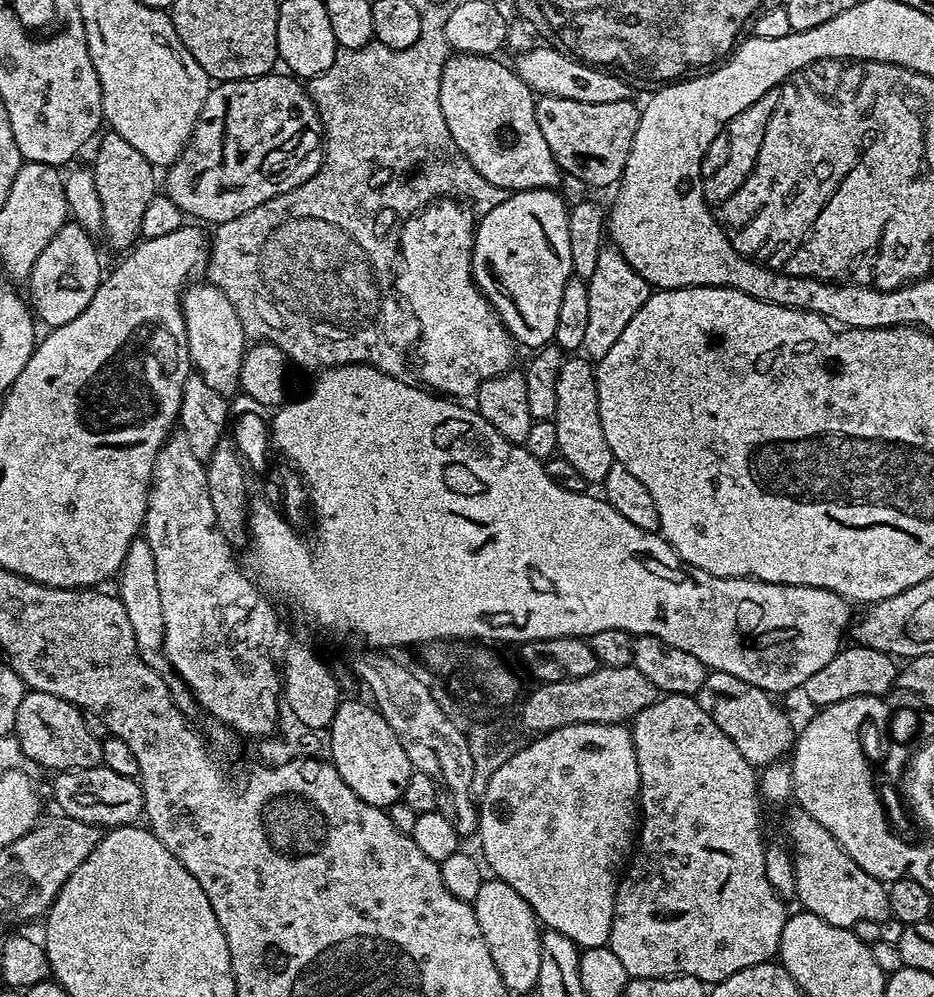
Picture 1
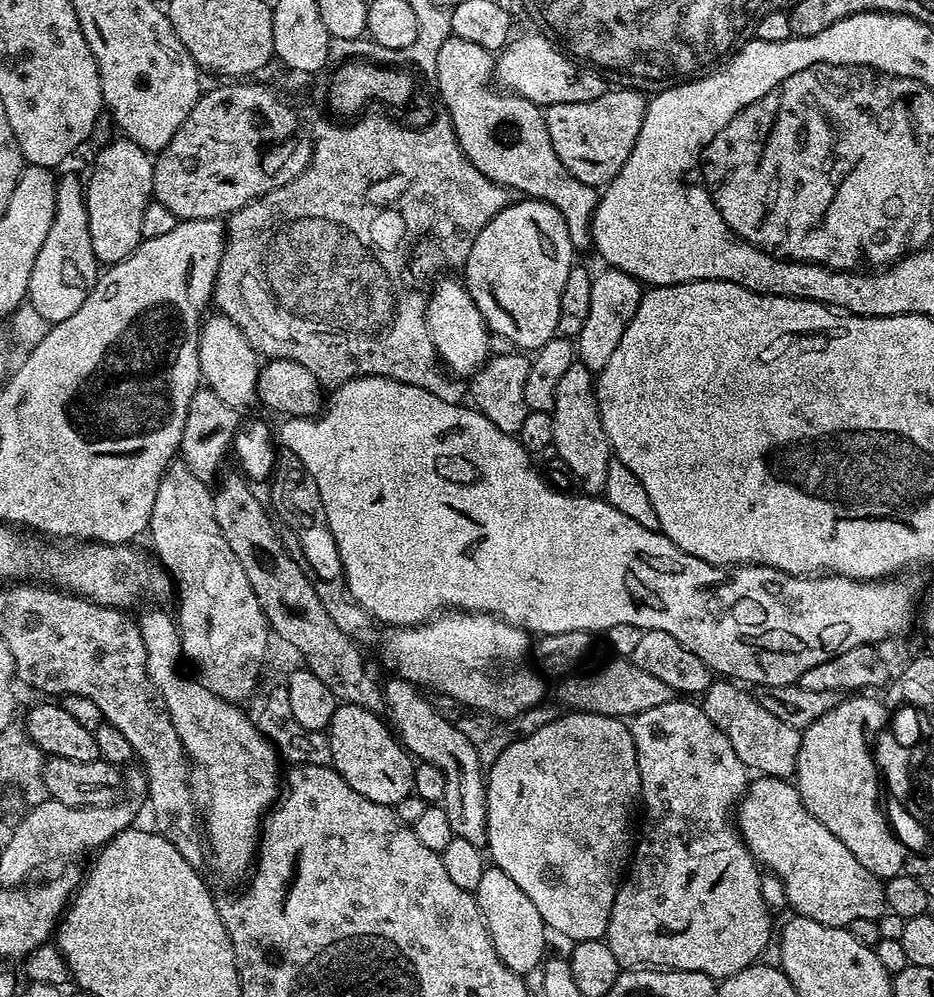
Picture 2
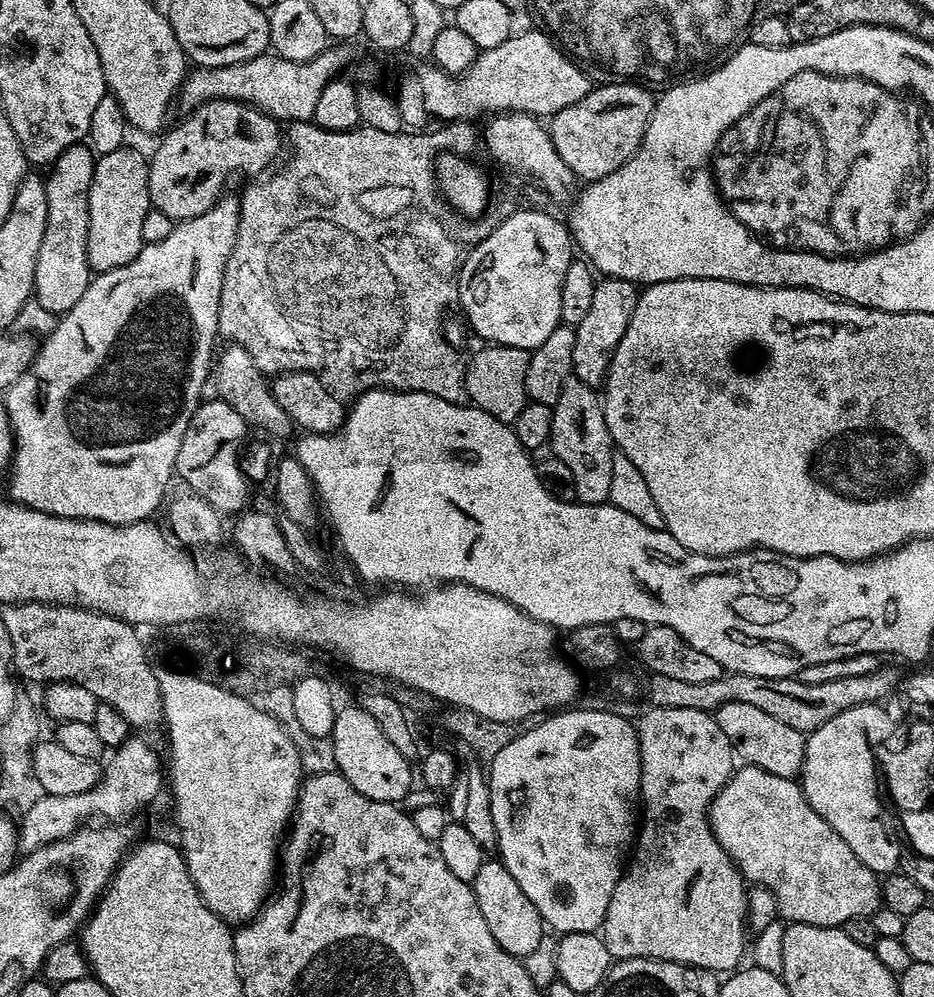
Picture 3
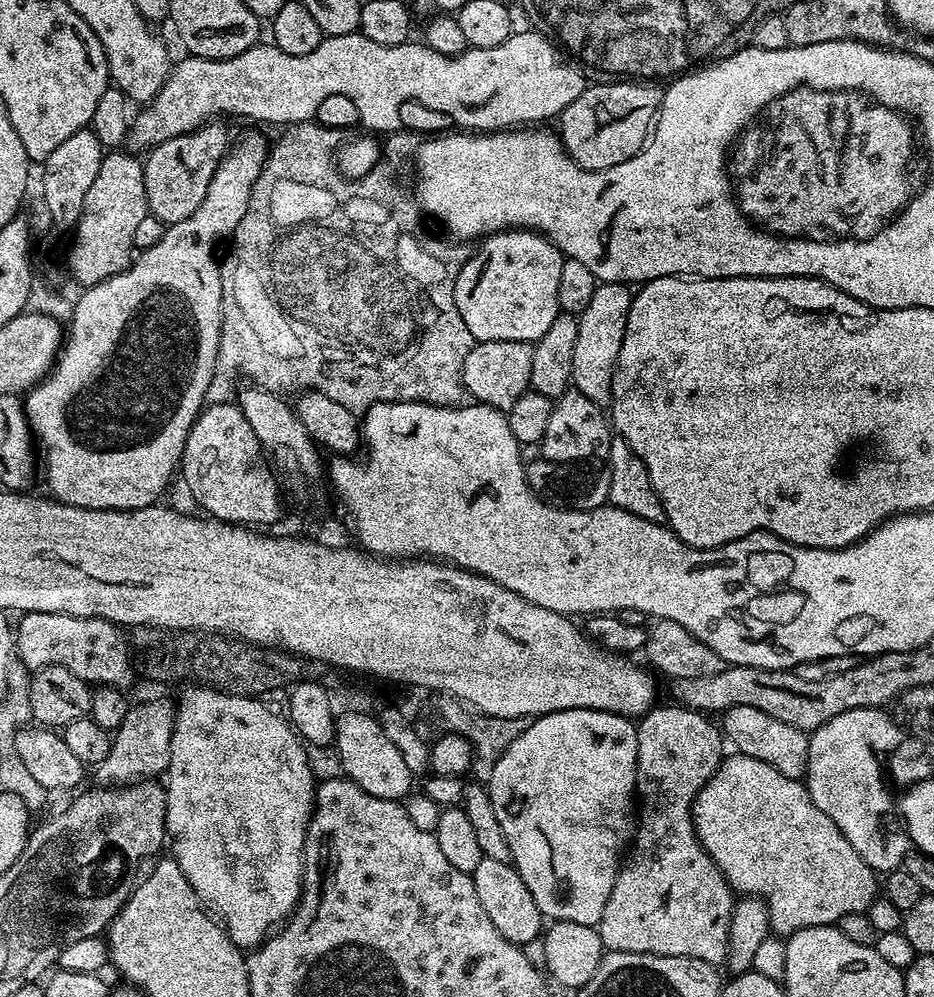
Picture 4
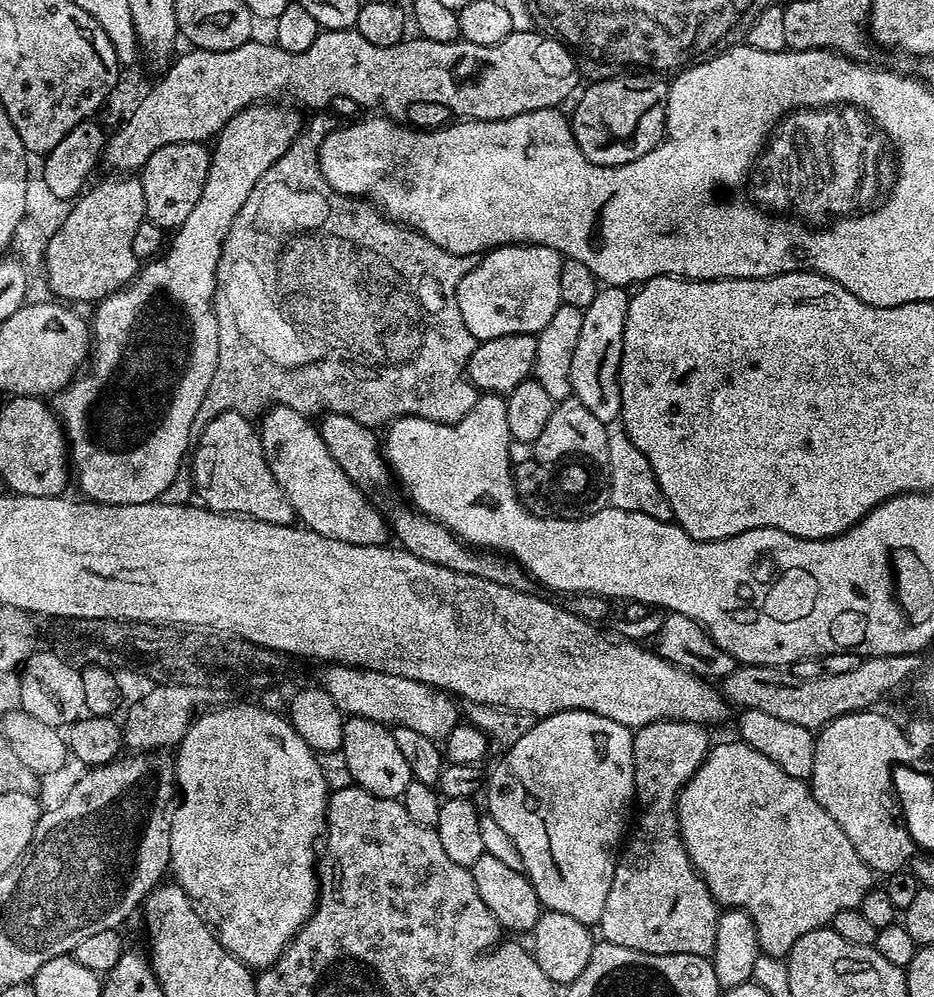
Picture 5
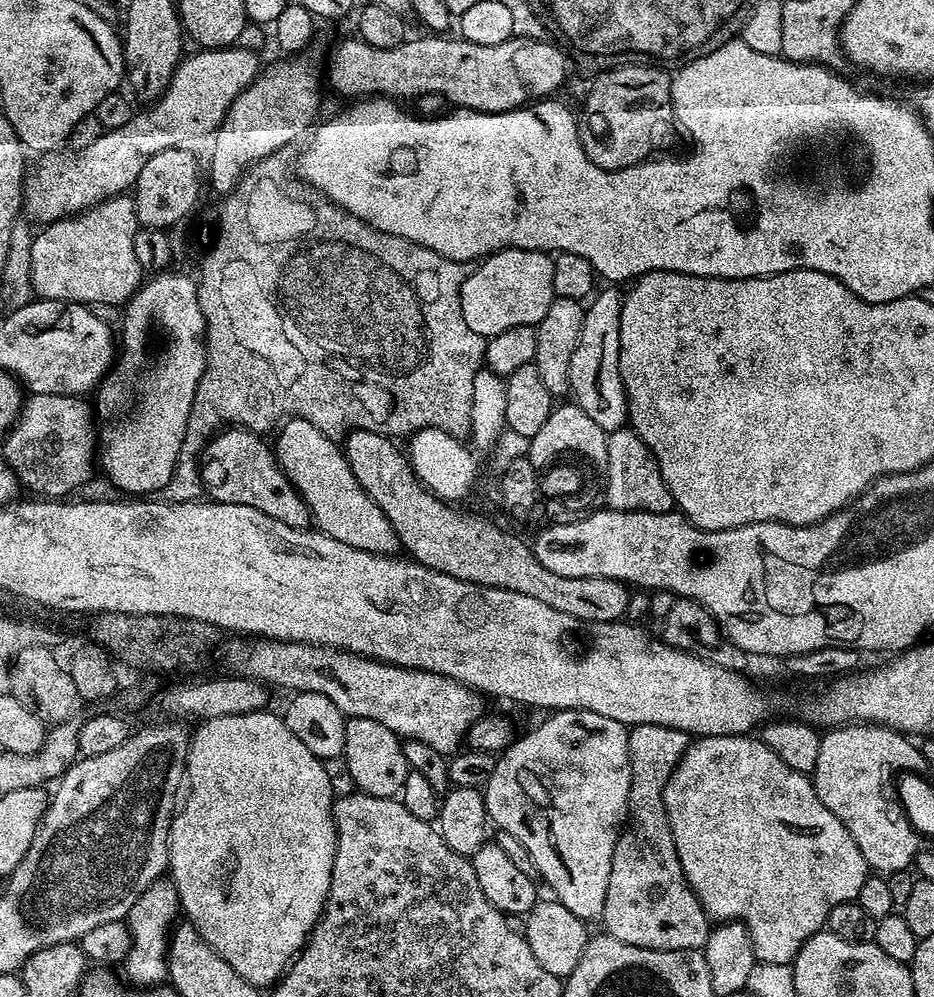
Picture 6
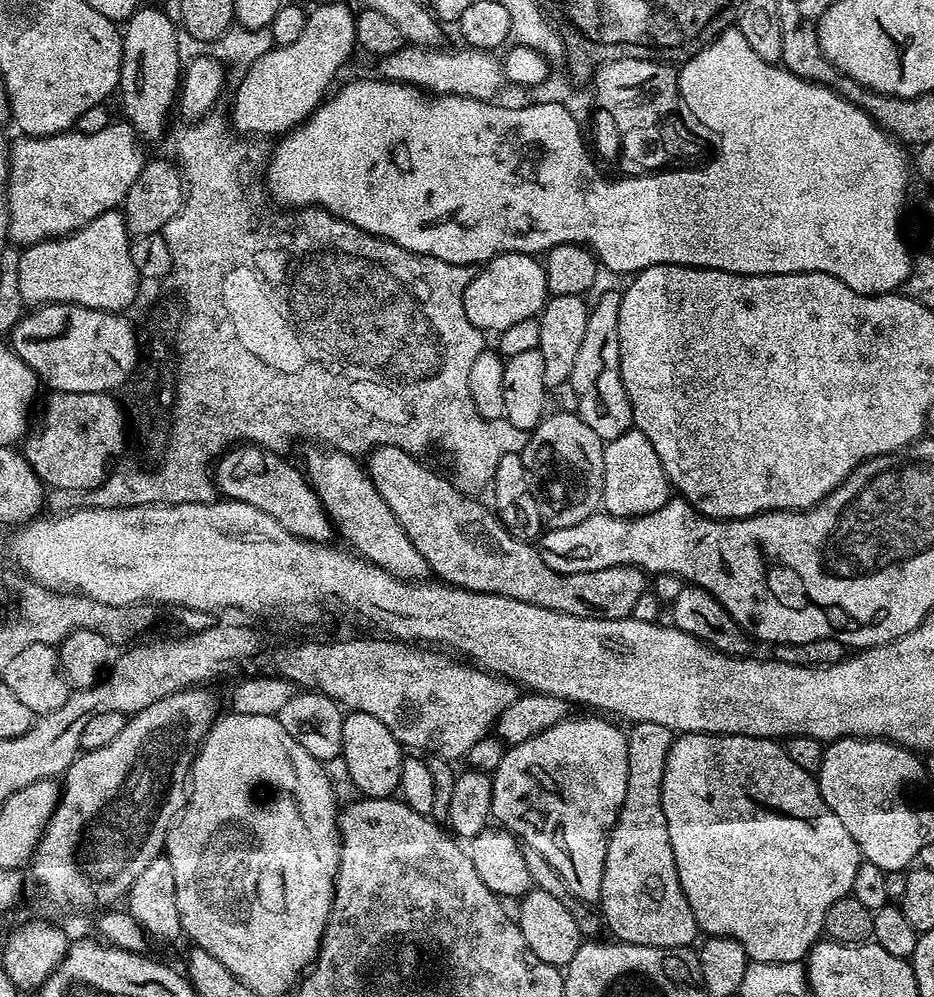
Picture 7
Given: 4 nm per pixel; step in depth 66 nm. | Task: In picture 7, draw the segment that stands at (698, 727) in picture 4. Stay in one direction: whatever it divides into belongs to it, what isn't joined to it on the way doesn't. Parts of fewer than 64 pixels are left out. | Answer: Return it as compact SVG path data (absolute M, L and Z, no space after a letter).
M642 722L641 724L632 724L626 732L628 738L628 773L626 774L626 798L622 802L620 816L616 820L616 825L608 835L608 845L606 846L606 866L602 870L602 890L598 901L598 912L602 917L606 928L613 932L617 941L626 944L637 944L638 946L654 946L655 948L688 948L697 943L698 929L694 910L690 910L690 902L686 902L686 894L678 882L678 870L674 862L674 850L670 846L670 838L666 830L666 814L662 814L662 774L666 770L666 758L670 754L670 746L674 739L674 733L671 728L658 726L658 722Z

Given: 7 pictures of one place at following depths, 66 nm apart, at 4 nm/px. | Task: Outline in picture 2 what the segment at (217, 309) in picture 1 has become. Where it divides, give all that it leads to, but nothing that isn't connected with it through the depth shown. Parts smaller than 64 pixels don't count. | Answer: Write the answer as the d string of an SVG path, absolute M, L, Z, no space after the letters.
M209 315L200 326L198 342L200 378L214 394L218 394L218 398L222 398L222 402L226 402L231 408L245 410L244 408L257 403L256 387L262 364L256 349L250 346L246 334L242 334L240 327L229 316L215 315Z

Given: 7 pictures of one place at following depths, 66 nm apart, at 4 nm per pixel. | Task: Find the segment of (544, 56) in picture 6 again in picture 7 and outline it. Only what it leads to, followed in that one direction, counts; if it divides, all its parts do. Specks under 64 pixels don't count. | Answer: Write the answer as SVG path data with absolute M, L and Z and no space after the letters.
M405 46L394 54L383 57L383 79L393 80L399 84L410 84L414 88L427 90L432 94L447 94L449 96L465 96L475 100L491 101L492 96L504 84L504 77L516 79L520 84L538 86L547 81L550 76L549 61L540 63L532 52L519 51L512 56L515 63L505 71L501 61L492 56L491 51L483 48L459 46L453 52L447 52L444 46L425 48L423 46Z

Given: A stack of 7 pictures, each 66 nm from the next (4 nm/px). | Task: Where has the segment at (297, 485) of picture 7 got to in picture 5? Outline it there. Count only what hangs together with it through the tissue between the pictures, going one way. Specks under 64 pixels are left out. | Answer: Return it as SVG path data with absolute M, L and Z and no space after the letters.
M241 412L218 414L199 429L190 452L190 468L191 464L195 495L200 495L199 503L211 512L249 516L271 524L292 524L296 520L290 498L286 498L266 462L257 425Z

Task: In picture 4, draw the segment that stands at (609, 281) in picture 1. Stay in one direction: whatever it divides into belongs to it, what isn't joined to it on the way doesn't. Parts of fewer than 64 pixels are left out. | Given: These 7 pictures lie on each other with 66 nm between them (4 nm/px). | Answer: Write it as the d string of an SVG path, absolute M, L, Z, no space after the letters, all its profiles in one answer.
M597 283L594 298L590 298L586 310L578 317L580 325L578 342L574 342L571 387L601 406L612 403L612 375L622 350L622 334L626 334L626 318L630 314L633 295L633 289L627 284Z

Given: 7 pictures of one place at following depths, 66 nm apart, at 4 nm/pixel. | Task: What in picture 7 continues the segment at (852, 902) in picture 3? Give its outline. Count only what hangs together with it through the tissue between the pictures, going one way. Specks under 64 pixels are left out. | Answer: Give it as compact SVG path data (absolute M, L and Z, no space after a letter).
M681 732L673 739L670 746L670 754L666 758L666 770L662 774L662 814L666 814L666 830L670 838L670 846L674 850L674 862L678 870L678 882L686 894L686 902L690 902L690 910L694 910L697 929L708 936L729 936L734 938L746 950L749 961L751 962L794 962L803 961L807 957L808 951L821 939L824 923L826 922L826 910L838 902L838 898L849 895L854 886L854 876L858 874L858 866L862 862L862 857L854 838L846 834L846 826L838 822L838 817L834 815L834 810L826 806L826 802L820 793L820 786L817 777L813 773L802 770L796 763L790 759L787 747L783 743L777 742L772 738L762 736L714 736L711 732Z

